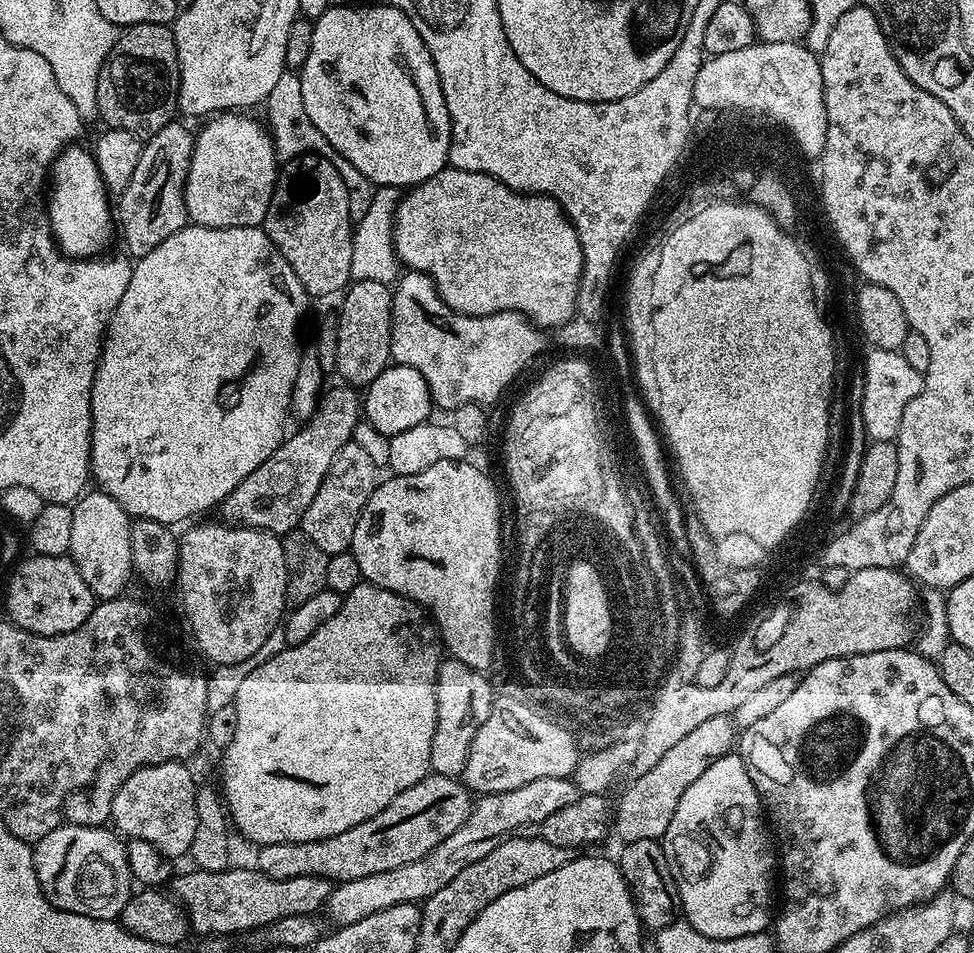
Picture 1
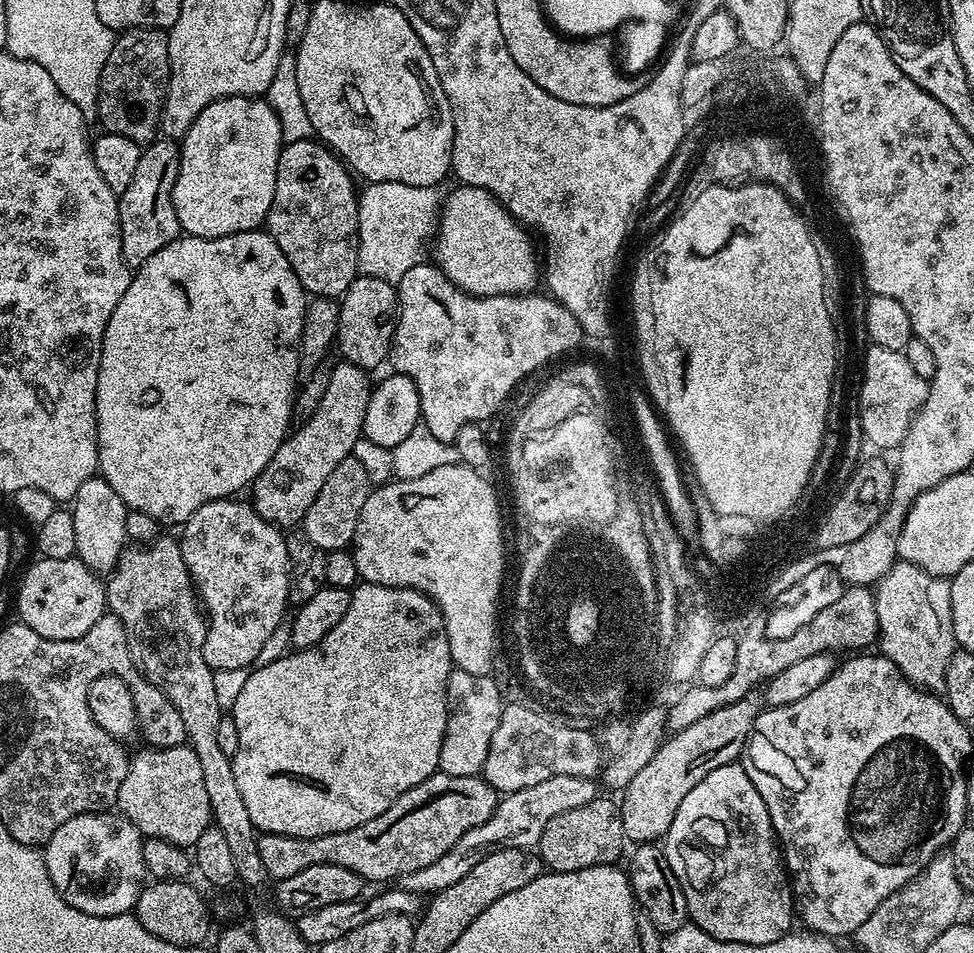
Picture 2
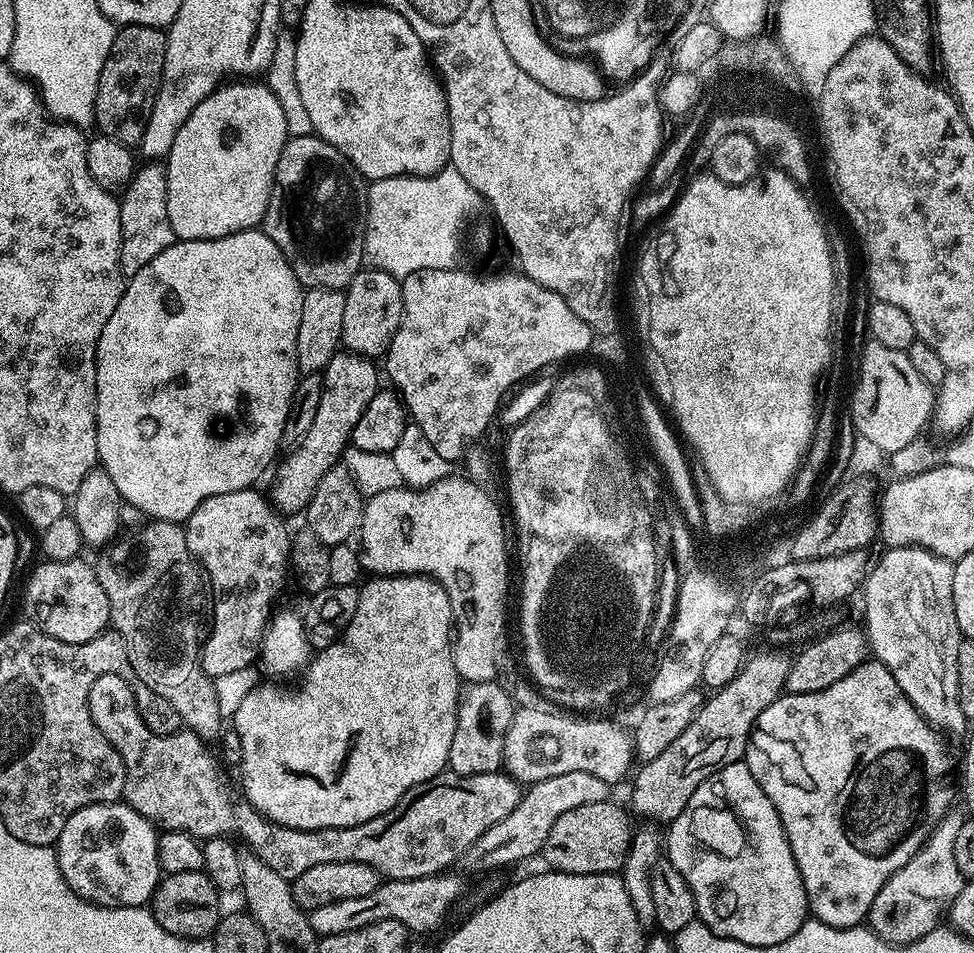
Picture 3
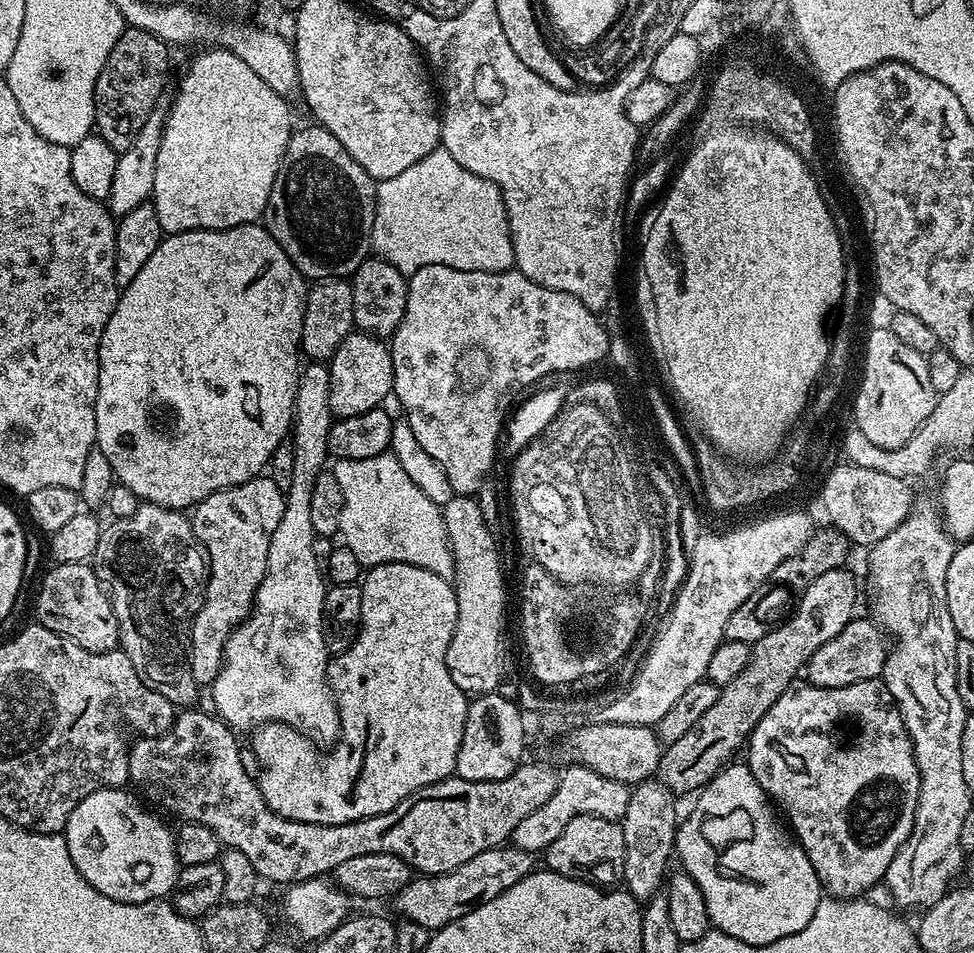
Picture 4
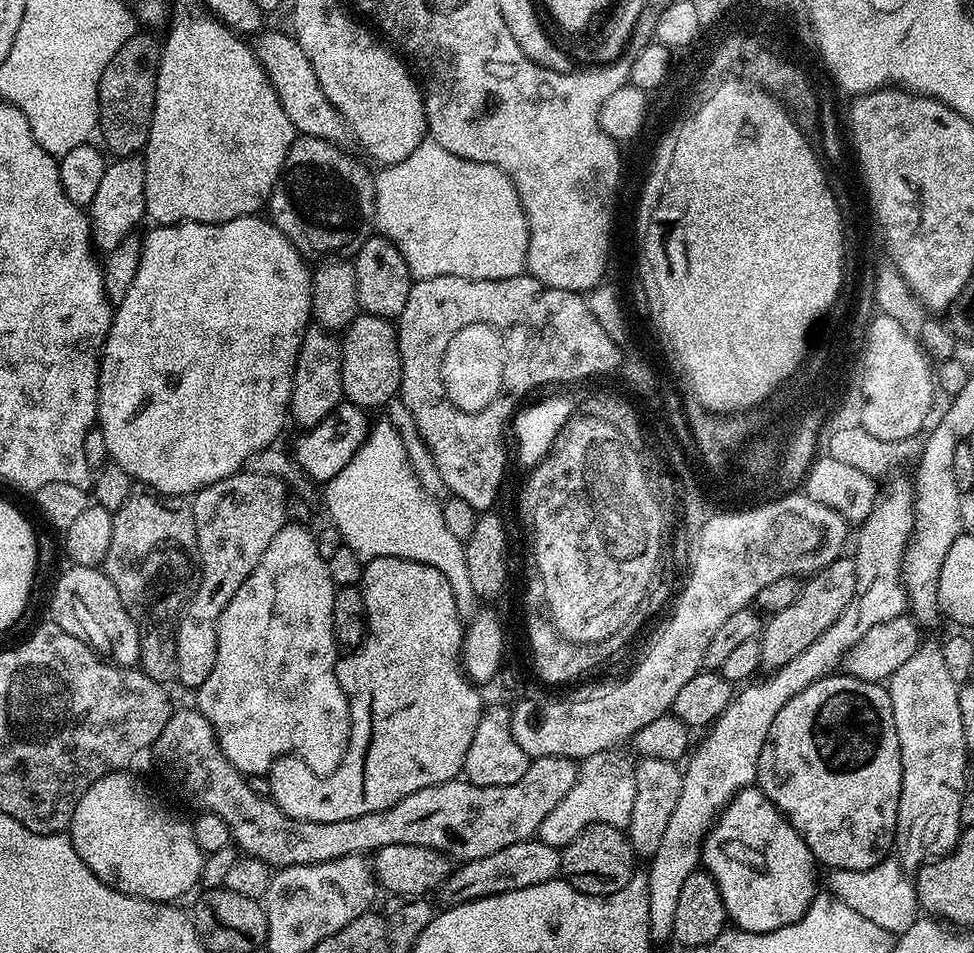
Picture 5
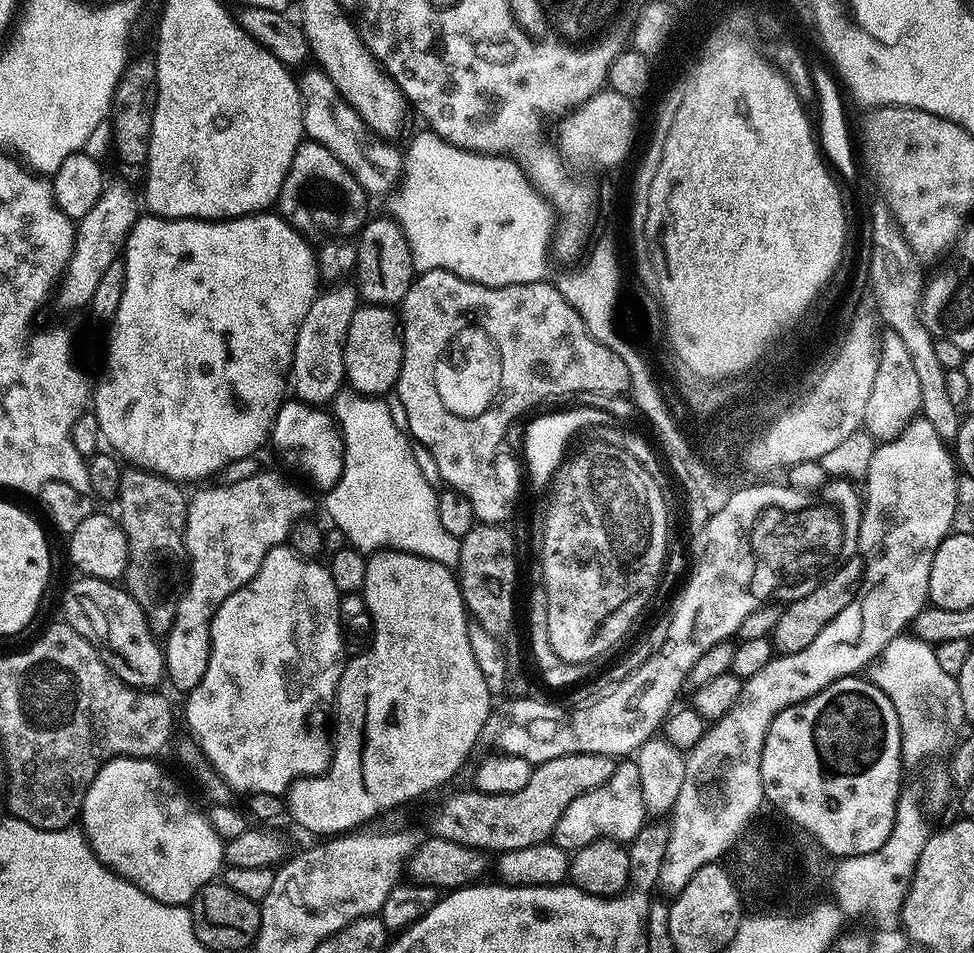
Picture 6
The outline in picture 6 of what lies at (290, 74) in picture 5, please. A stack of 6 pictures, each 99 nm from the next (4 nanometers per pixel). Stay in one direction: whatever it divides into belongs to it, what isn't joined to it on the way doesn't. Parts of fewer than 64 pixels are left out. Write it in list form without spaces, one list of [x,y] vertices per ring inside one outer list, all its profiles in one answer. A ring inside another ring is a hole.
[[[311,67],[298,76],[305,137],[326,146],[326,150],[330,150],[330,154],[334,154],[338,162],[342,162],[342,166],[356,175],[369,197],[387,197],[402,175],[398,167],[398,152],[387,148],[384,145],[387,143],[384,142],[380,142],[380,145],[368,144],[370,129],[354,110],[354,106],[350,106],[346,98],[342,98],[342,94],[325,72],[321,72],[319,67]]]

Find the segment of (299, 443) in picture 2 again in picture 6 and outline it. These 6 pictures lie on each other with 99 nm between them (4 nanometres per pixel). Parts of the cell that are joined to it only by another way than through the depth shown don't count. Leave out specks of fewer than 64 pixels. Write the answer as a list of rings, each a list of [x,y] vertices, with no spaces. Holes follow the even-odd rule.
[[[365,303],[363,306],[357,307],[354,318],[350,318],[350,330],[346,334],[346,342],[344,343],[344,375],[347,383],[352,384],[351,391],[356,394],[363,394],[368,398],[380,398],[385,394],[383,392],[391,393],[396,387],[396,380],[400,377],[400,371],[402,370],[402,362],[404,361],[404,338],[402,335],[402,325],[400,323],[399,315],[391,307],[383,304],[370,304]]]

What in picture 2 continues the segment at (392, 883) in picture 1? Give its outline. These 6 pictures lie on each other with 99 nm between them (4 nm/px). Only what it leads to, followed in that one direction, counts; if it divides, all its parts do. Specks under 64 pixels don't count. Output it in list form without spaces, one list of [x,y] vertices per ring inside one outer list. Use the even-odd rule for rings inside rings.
[[[562,774],[550,778],[546,782],[538,782],[538,786],[526,786],[526,790],[507,793],[497,803],[494,814],[482,822],[482,826],[474,826],[450,849],[438,862],[430,862],[430,866],[422,866],[422,870],[414,870],[398,880],[399,887],[421,894],[435,894],[446,890],[446,886],[454,886],[458,878],[466,878],[470,870],[483,856],[495,852],[498,848],[511,845],[528,848],[540,839],[542,830],[546,830],[546,822],[550,818],[558,818],[558,814],[566,814],[566,810],[575,810],[577,806],[586,806],[586,802],[597,799],[595,779],[586,776]]]

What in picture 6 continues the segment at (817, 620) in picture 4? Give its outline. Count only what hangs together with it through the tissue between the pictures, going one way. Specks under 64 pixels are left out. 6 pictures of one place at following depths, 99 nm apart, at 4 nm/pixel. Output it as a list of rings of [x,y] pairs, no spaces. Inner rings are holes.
[[[859,555],[852,556],[844,564],[840,565],[836,571],[831,572],[817,588],[810,590],[810,594],[791,601],[781,611],[778,622],[772,631],[770,639],[773,649],[779,655],[785,656],[810,646],[810,642],[814,642],[814,638],[818,638],[818,634],[822,634],[825,626],[835,616],[842,614],[842,610],[846,610],[846,606],[850,606],[850,602],[855,600],[856,592],[860,589],[860,580],[863,576],[863,560],[860,559]]]

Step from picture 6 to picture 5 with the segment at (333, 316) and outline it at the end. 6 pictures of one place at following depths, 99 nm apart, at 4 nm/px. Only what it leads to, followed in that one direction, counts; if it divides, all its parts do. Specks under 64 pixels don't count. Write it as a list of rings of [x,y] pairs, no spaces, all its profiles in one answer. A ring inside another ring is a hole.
[[[319,326],[309,327],[304,334],[304,341],[296,359],[296,369],[292,379],[292,402],[290,416],[297,420],[301,429],[310,430],[326,414],[330,414],[345,399],[342,386],[342,354],[341,341],[331,331]]]

